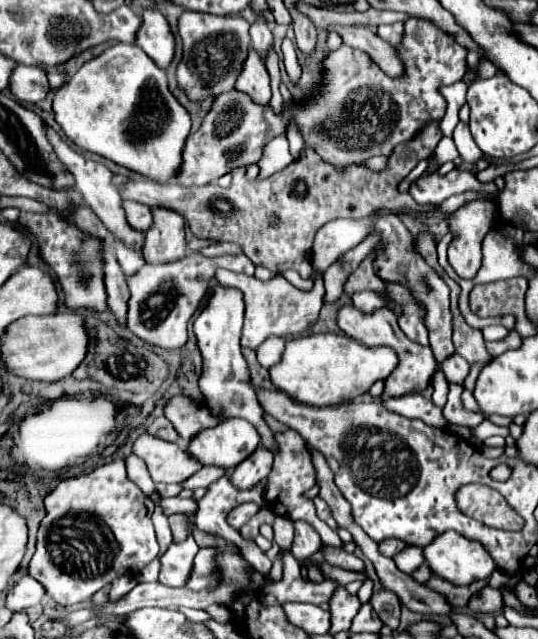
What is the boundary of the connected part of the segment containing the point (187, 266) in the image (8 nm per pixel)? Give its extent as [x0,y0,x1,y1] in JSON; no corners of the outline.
[128,254,254,350]

